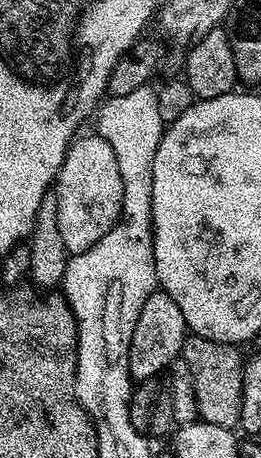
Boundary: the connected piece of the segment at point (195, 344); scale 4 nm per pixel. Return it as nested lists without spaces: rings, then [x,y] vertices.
[[[188,335],[184,340],[182,359],[190,367],[194,379],[194,395],[198,403],[199,420],[214,423],[218,427],[235,430],[242,415],[242,375],[245,358],[235,345],[218,343],[205,337]]]

